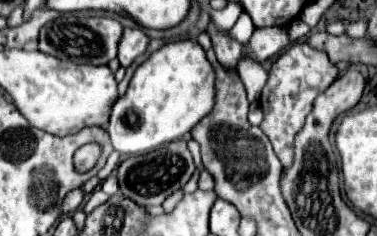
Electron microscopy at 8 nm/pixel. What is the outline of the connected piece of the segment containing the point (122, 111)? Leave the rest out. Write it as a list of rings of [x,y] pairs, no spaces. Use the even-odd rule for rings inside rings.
[[[176,40],[156,50],[140,64],[122,98],[112,106],[106,132],[120,154],[148,154],[166,142],[190,132],[214,106],[214,70],[202,46],[194,40]]]

